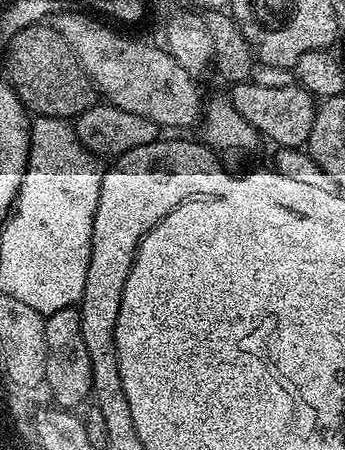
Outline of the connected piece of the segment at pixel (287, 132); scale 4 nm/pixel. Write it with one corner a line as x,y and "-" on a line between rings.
236,82
231,87
230,99
234,110
238,110
238,114
242,114
242,118
246,118
246,122
250,122
265,141
273,140
277,149
303,149
307,145
318,107
308,91
299,86
275,88
251,82

